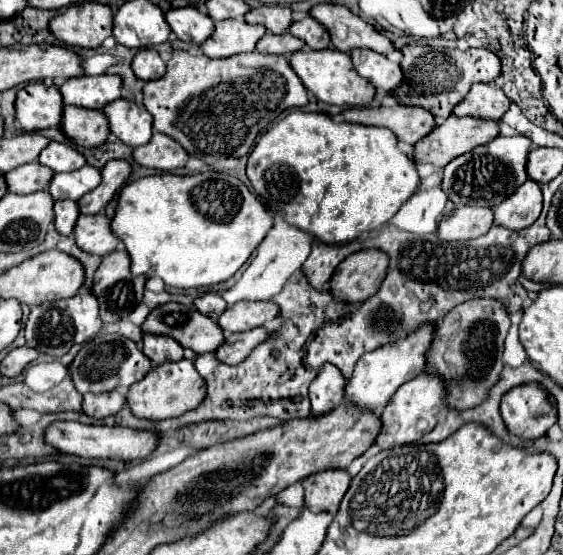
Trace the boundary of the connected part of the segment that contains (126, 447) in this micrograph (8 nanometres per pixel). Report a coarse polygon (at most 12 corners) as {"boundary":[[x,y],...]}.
{"boundary":[[54,422],[46,442],[82,458],[132,462],[160,442],[154,430]]}

